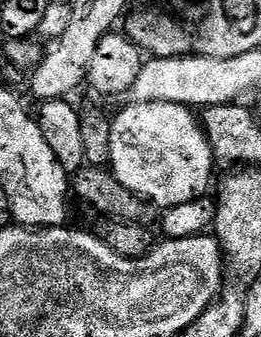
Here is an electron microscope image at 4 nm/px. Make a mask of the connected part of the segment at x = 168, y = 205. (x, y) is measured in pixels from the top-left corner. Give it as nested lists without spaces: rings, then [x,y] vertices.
[[[131,103],[128,104],[128,109],[123,109],[119,114],[113,117],[112,125],[112,149],[110,156],[109,169],[110,172],[115,174],[115,178],[121,183],[121,187],[125,187],[129,191],[133,191],[138,197],[143,198],[144,201],[150,201],[152,205],[158,207],[160,210],[166,211],[177,207],[181,203],[189,203],[190,201],[197,201],[208,196],[207,188],[211,185],[211,176],[214,175],[215,169],[217,170],[217,162],[211,144],[207,138],[207,134],[201,124],[200,118],[195,117],[190,108],[185,105],[178,105],[177,103],[141,103],[140,105]]]

